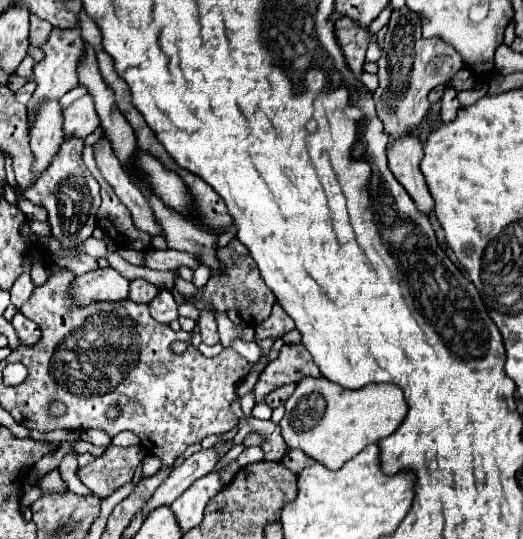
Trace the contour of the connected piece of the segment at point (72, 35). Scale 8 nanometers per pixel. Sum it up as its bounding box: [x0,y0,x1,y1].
[27,29,83,127]

